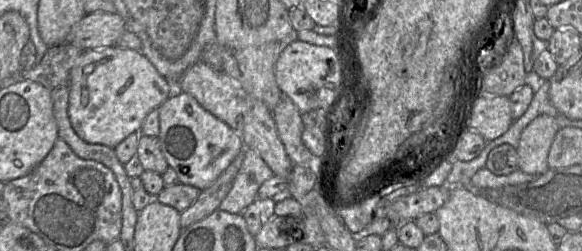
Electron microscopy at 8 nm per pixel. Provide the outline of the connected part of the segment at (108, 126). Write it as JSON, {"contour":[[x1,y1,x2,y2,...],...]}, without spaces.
{"contour":[[119,46,85,50,70,72,69,120,85,142,115,149,130,134,140,132,149,112,159,108,172,92,172,82,160,75,141,51]]}

